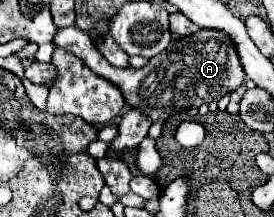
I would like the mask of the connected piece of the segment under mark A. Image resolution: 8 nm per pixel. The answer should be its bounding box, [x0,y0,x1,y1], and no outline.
[54,25,244,121]

